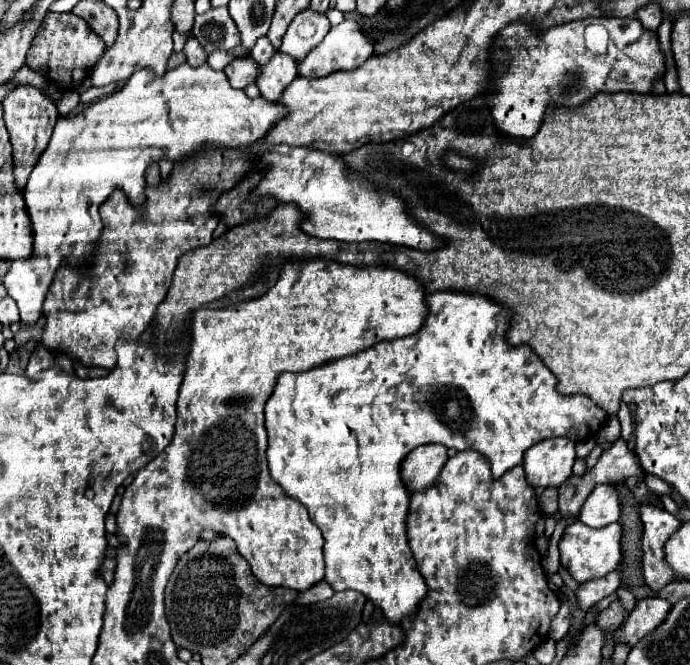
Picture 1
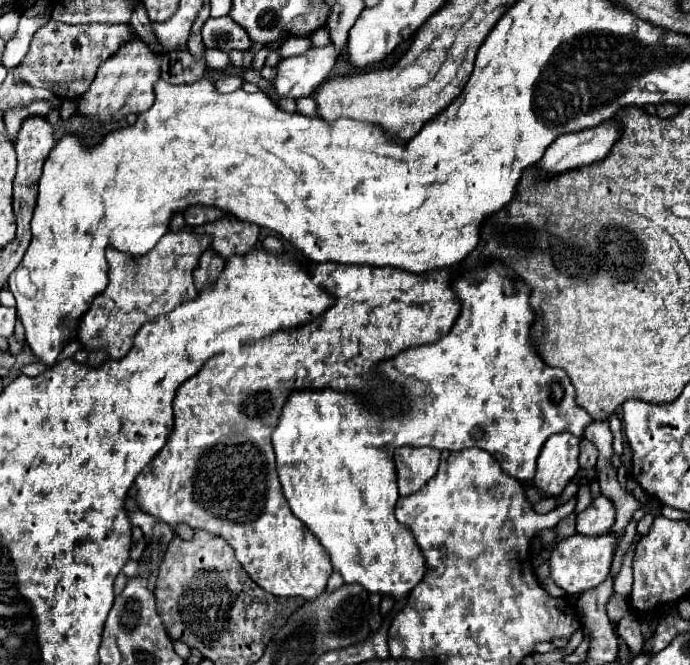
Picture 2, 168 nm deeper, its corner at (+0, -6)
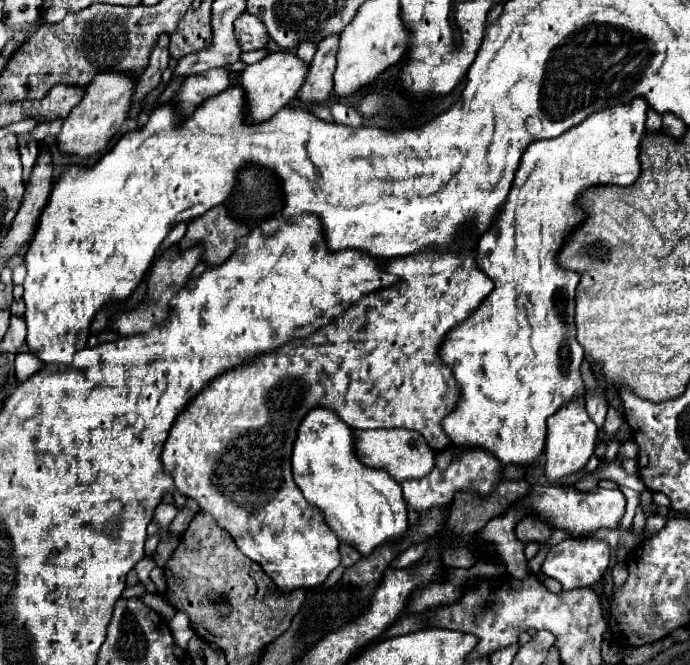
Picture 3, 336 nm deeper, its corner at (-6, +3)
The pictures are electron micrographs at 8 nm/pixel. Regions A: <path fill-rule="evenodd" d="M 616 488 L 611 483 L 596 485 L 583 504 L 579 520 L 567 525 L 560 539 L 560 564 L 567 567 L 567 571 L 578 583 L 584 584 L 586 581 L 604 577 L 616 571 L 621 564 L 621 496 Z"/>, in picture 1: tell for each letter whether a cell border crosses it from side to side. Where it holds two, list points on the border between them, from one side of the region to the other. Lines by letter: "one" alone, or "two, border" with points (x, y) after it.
A: two, border (579, 520), (592, 527), (600, 527), (612, 522), (618, 522)

